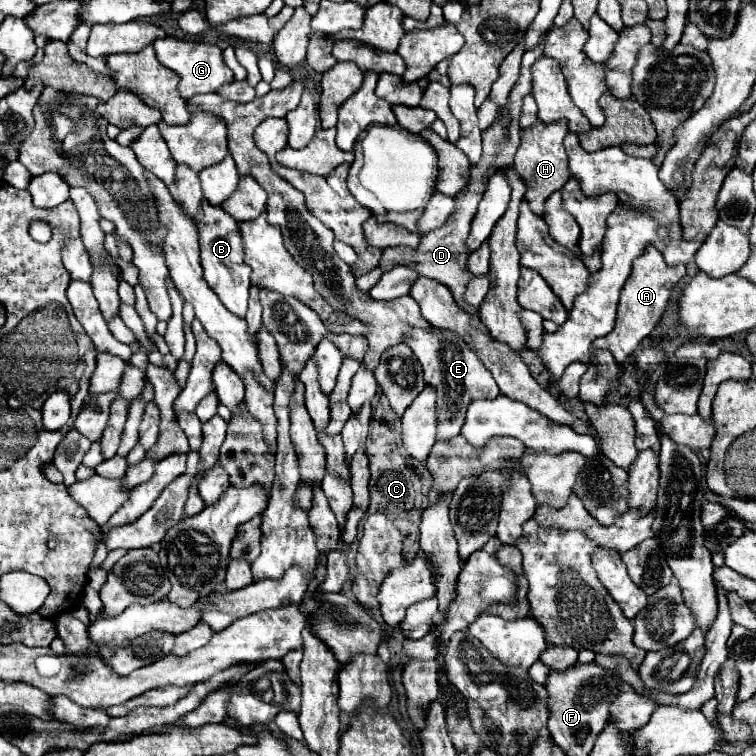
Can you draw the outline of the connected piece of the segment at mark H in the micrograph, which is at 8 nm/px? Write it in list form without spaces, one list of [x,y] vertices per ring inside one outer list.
[[[539,120],[529,130],[521,132],[521,146],[519,146],[519,150],[517,150],[515,158],[513,158],[513,170],[527,184],[525,200],[527,200],[529,208],[539,216],[543,216],[545,200],[569,180],[567,156],[565,156],[565,148],[563,148],[563,138],[565,138],[567,132],[569,130],[567,130],[565,122],[543,124]]]

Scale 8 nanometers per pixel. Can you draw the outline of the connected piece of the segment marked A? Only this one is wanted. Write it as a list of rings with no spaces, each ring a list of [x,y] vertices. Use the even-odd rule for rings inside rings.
[[[647,248],[647,252],[633,262],[633,274],[629,276],[629,280],[625,282],[625,288],[621,290],[619,308],[617,308],[617,322],[615,322],[613,332],[609,332],[605,338],[597,338],[593,342],[593,348],[613,352],[613,358],[617,360],[617,364],[623,366],[627,362],[627,358],[631,358],[633,352],[641,346],[641,342],[645,338],[649,338],[649,334],[653,332],[655,324],[661,320],[661,316],[667,308],[673,286],[683,276],[685,276],[683,264],[667,266],[663,260],[663,254],[659,250]]]

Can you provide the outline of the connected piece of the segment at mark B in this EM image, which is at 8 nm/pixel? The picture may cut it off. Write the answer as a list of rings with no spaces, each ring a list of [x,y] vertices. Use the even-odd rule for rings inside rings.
[[[203,200],[203,212],[205,212],[203,224],[199,226],[203,278],[231,314],[245,318],[247,300],[249,300],[249,286],[251,286],[251,282],[249,282],[251,268],[243,260],[245,258],[245,246],[243,246],[241,230],[237,226],[237,222],[229,214],[223,212],[223,208],[211,206],[207,200]]]

